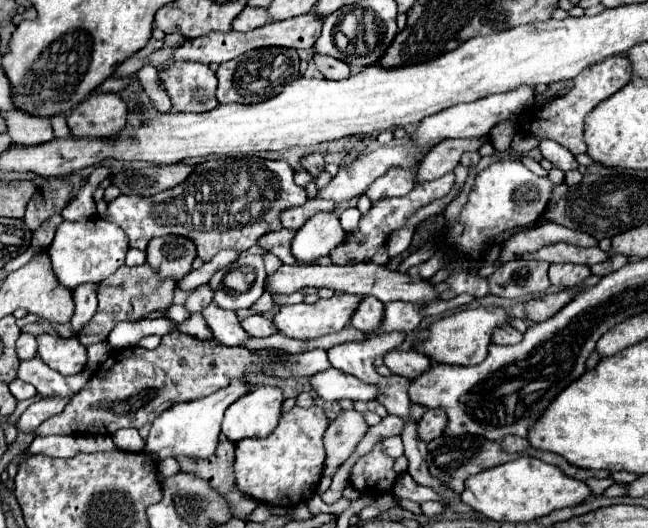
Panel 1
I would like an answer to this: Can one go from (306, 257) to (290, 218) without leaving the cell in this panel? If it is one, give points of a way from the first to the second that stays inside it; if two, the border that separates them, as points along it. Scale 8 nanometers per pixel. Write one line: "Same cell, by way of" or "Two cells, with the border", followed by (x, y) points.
Two cells, with the border (296, 232), (313, 215), (322, 212), (336, 212)

